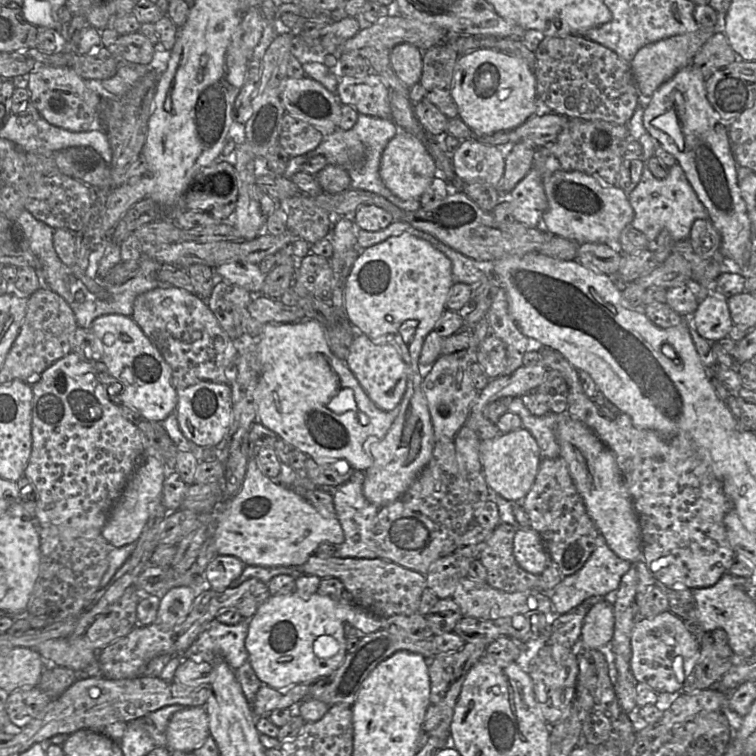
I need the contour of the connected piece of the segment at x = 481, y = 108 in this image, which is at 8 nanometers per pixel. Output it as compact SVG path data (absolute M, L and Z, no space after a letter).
M478 49L459 55L453 72L451 96L458 117L479 134L510 131L535 115L536 78L520 58L491 49Z

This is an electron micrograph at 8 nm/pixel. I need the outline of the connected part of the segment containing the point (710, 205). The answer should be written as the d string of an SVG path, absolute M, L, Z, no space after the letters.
M692 63L679 70L654 92L644 111L643 124L663 149L675 156L677 163L685 172L689 183L708 212L708 219L720 234L720 253L722 256L725 259L733 260L744 271L753 248L754 236L746 203L738 185L737 163L731 151L728 123L721 119L708 101L705 79Z

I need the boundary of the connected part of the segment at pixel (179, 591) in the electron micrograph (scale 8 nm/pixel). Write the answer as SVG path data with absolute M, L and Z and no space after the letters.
M188 586L171 588L160 599L154 622L161 626L174 626L182 622L188 615L198 590Z

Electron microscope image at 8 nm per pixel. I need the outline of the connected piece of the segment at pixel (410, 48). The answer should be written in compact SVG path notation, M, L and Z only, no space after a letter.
M409 43L396 45L390 52L394 72L407 87L419 83L422 74L423 51Z

